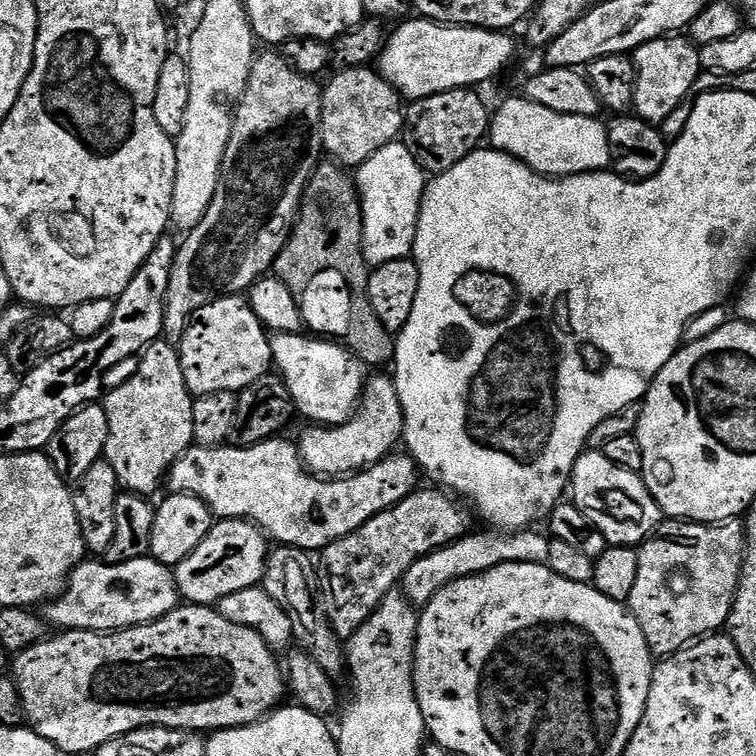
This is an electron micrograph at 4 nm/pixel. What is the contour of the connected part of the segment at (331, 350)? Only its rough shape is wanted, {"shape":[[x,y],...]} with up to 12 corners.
{"shape":[[299,331],[271,337],[297,413],[345,424],[364,395],[364,363]]}

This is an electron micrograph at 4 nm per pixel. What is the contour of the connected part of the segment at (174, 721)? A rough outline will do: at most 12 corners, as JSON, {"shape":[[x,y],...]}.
{"shape":[[212,606],[15,657],[61,753],[211,734],[286,696],[277,653]]}

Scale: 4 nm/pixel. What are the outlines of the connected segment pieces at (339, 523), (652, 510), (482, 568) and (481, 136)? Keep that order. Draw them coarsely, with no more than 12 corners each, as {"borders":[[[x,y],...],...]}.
{"borders":[[[193,446],[173,493],[312,554],[402,502],[407,454],[313,476],[299,447]],[[600,450],[577,458],[570,496],[612,546],[662,523],[643,475]],[[537,530],[462,536],[418,558],[402,591],[423,606],[499,564],[544,564]],[[472,88],[407,109],[402,133],[428,174],[485,143],[490,108]]]}

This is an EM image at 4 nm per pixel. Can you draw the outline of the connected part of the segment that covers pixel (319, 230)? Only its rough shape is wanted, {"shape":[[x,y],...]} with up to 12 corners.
{"shape":[[336,162],[312,171],[276,259],[289,288],[316,268],[365,283],[364,215]]}

